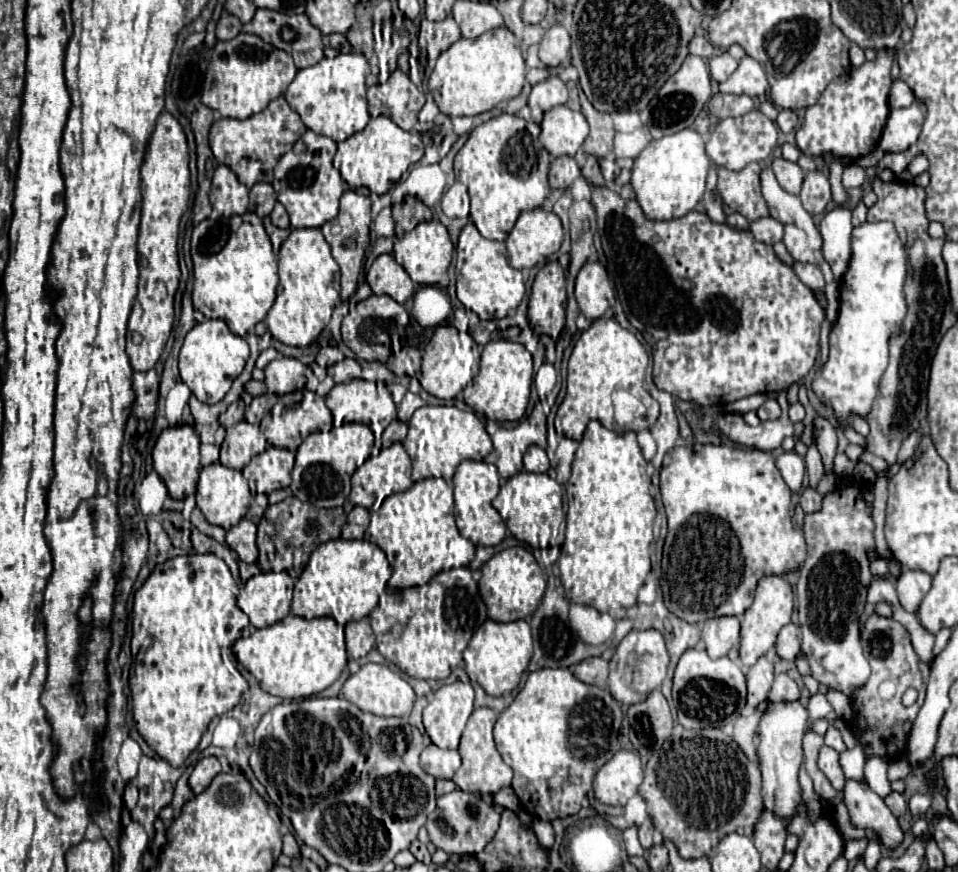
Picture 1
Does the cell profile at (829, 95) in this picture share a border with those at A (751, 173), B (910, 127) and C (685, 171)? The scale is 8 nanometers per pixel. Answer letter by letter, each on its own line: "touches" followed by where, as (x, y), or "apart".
A: apart
B: touches (884, 127)
C: apart

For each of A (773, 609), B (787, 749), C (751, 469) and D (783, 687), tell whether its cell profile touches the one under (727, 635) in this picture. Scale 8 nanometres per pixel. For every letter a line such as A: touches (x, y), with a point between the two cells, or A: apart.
A: touches (740, 630)
B: apart
C: touches (720, 616)
D: apart

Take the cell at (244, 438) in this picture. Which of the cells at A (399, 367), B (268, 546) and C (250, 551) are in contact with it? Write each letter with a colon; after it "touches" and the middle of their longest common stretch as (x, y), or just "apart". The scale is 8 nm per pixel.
A: apart
B: apart
C: apart

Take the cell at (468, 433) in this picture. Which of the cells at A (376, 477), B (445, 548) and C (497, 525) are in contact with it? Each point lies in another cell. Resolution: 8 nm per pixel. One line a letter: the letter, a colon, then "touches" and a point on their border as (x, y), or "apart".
A: touches (411, 461)
B: touches (434, 477)
C: touches (461, 462)

